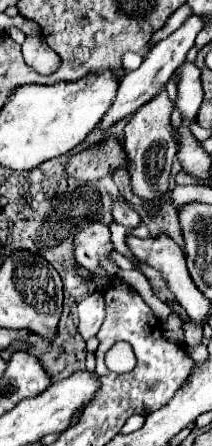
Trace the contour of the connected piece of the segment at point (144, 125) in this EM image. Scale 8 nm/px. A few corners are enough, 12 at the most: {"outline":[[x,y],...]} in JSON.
{"outline":[[167,88],[125,124],[133,192],[169,190],[177,154]]}

